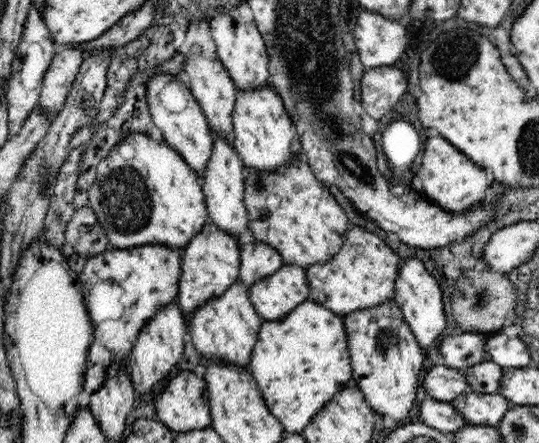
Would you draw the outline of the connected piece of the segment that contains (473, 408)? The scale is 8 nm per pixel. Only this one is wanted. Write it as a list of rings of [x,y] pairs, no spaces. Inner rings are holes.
[[[475,391],[466,393],[452,402],[454,406],[458,407],[467,420],[472,420],[474,425],[484,425],[496,427],[501,424],[505,414],[512,407],[510,402],[506,400],[502,393],[496,394],[482,394]]]

